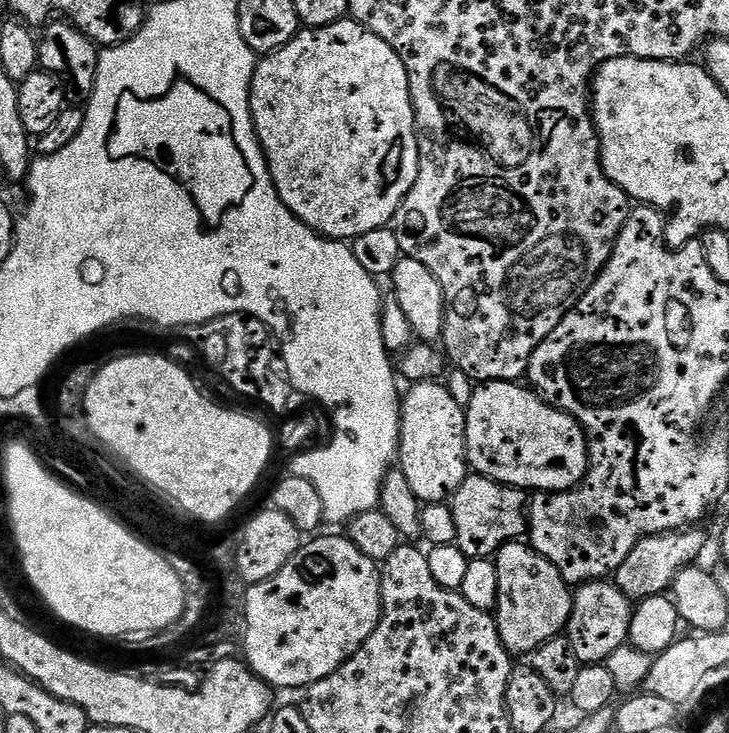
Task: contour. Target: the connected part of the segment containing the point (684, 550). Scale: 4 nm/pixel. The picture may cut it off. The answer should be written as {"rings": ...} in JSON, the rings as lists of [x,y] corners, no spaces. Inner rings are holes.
{"rings":[[[703,527],[682,528],[679,532],[663,532],[657,536],[647,536],[626,554],[626,562],[618,566],[614,583],[626,594],[629,600],[639,602],[655,596],[665,595],[671,589],[676,575],[684,568],[693,567],[708,544],[708,536]]]}

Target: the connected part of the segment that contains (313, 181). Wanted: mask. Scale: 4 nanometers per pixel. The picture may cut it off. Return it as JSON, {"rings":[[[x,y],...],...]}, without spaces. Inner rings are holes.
{"rings":[[[351,18],[339,20],[330,26],[304,28],[297,32],[296,37],[285,48],[267,53],[257,63],[250,90],[250,110],[260,148],[264,152],[280,200],[306,227],[313,228],[329,240],[351,242],[362,234],[367,234],[369,230],[387,228],[395,221],[400,204],[406,198],[406,194],[410,194],[418,178],[420,147],[416,141],[416,111],[412,109],[406,66],[402,66],[402,58],[398,58],[395,50],[382,38],[378,38],[378,34],[374,34],[365,25]]]}

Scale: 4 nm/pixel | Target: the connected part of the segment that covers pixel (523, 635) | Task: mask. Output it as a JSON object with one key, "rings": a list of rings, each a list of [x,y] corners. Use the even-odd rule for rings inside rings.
{"rings":[[[531,543],[505,544],[496,553],[494,563],[498,570],[498,602],[494,609],[498,634],[513,657],[524,658],[567,629],[574,592],[554,565],[532,549]]]}

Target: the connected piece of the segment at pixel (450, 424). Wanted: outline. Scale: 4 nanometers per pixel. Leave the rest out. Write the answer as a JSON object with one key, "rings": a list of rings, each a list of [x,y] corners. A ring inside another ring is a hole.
{"rings":[[[427,380],[421,384],[413,384],[403,393],[402,403],[400,406],[400,450],[398,453],[398,471],[406,474],[410,482],[410,487],[414,489],[414,494],[420,499],[421,505],[426,504],[443,504],[451,501],[453,494],[462,486],[462,482],[470,474],[470,465],[468,463],[468,447],[466,446],[466,408],[463,403],[460,404],[452,397],[452,392],[448,388],[443,388],[443,383],[435,380]]]}

